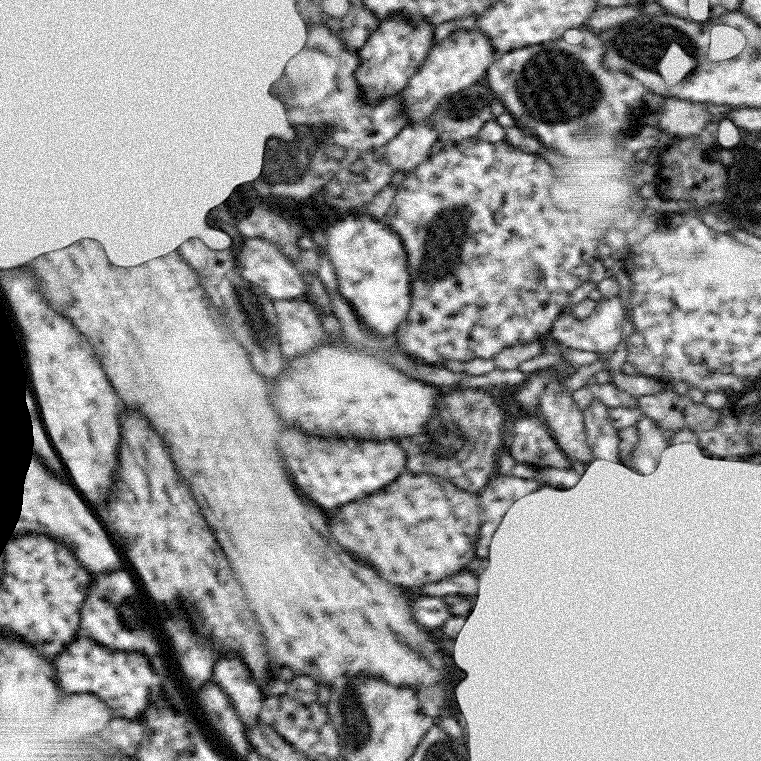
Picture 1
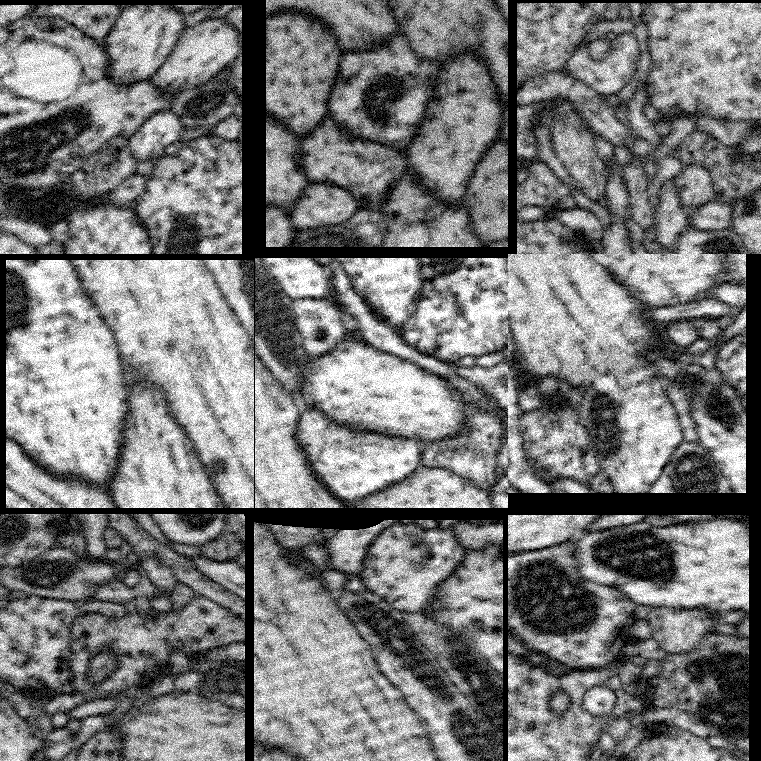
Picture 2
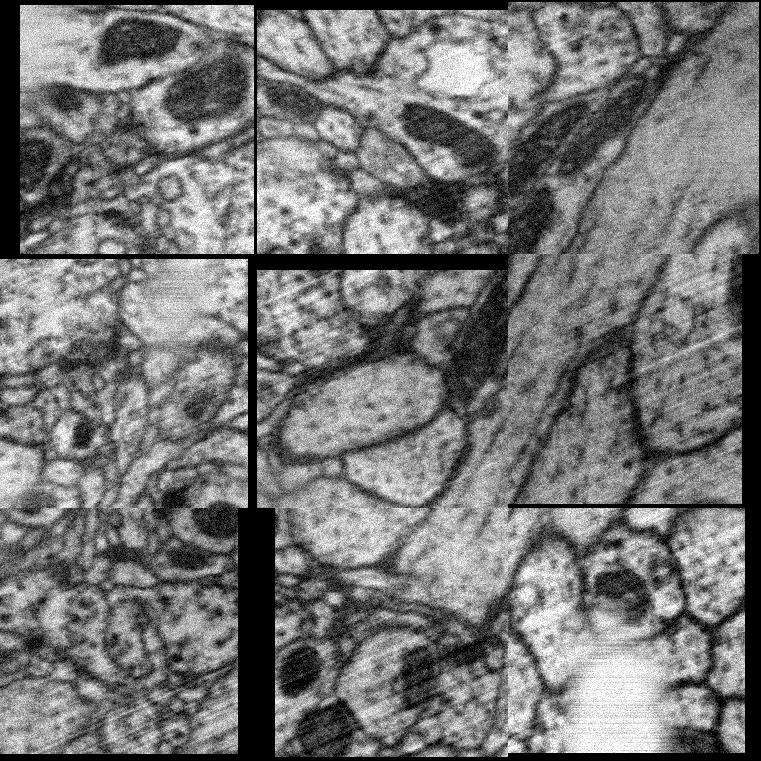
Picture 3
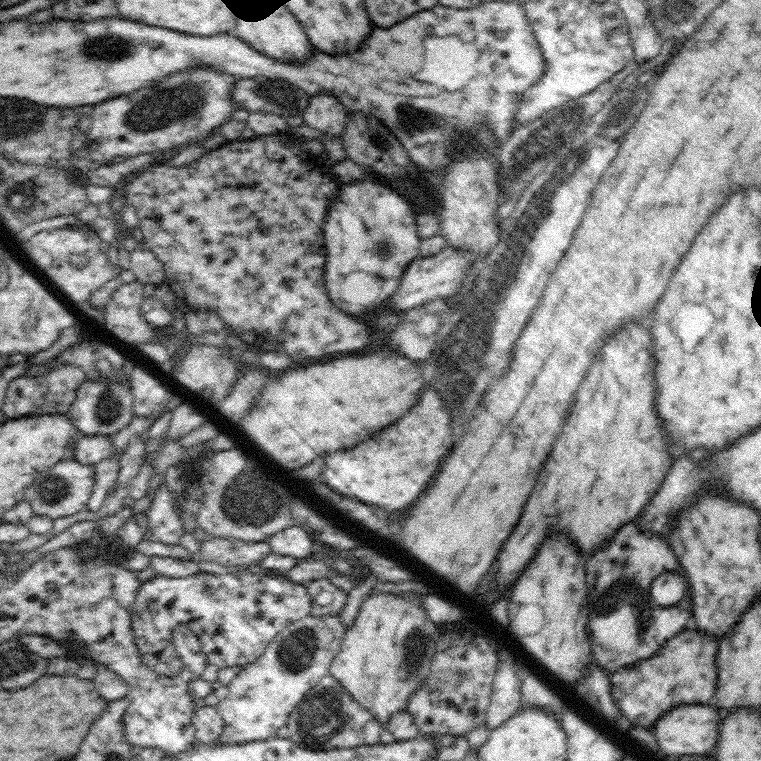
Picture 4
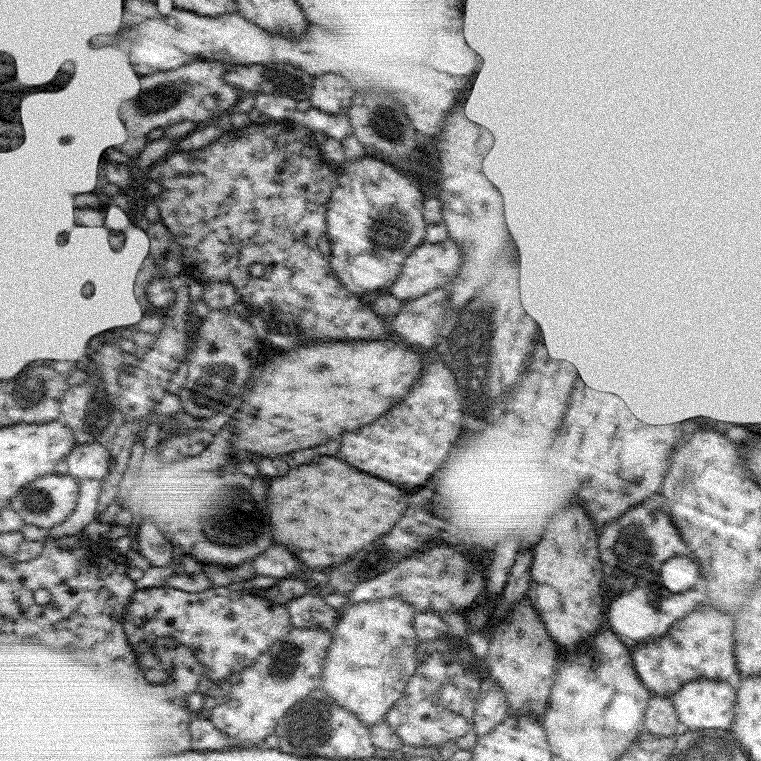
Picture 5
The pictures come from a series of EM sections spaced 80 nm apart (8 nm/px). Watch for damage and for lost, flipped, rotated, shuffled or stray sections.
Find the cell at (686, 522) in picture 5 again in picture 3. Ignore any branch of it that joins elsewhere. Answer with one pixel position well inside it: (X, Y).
(710, 545)

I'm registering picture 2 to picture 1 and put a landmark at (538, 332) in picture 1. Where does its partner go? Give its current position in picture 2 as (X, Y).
(553, 77)

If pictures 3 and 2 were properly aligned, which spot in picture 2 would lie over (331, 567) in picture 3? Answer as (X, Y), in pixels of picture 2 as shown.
(687, 303)

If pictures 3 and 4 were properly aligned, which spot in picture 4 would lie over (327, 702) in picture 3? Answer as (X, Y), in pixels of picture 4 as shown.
(322, 690)

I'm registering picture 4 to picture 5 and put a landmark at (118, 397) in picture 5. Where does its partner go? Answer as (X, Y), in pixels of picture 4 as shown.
(133, 380)

